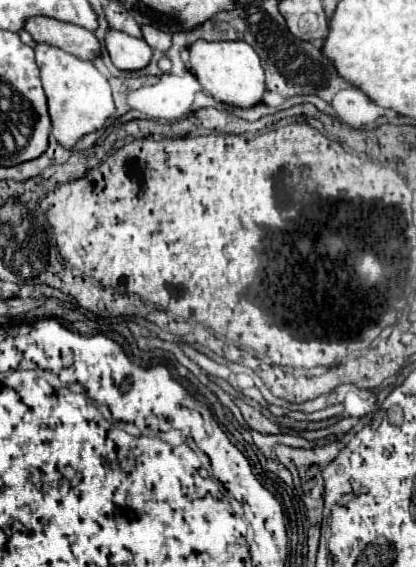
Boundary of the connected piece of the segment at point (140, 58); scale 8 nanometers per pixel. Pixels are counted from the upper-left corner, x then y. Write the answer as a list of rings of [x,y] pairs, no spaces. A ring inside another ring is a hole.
[[[119,30],[107,32],[105,48],[111,56],[111,62],[119,70],[141,70],[151,60],[151,48],[143,38],[135,38]]]

